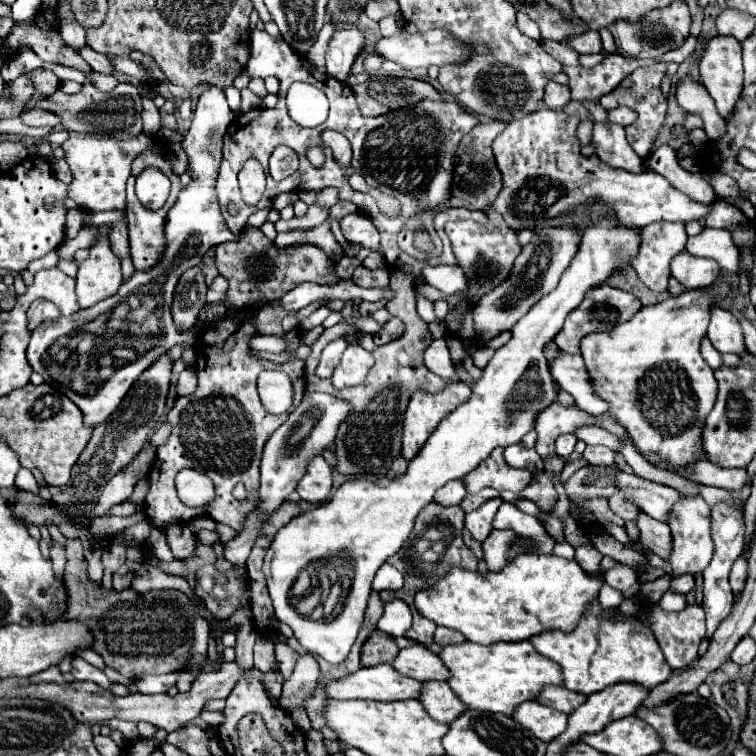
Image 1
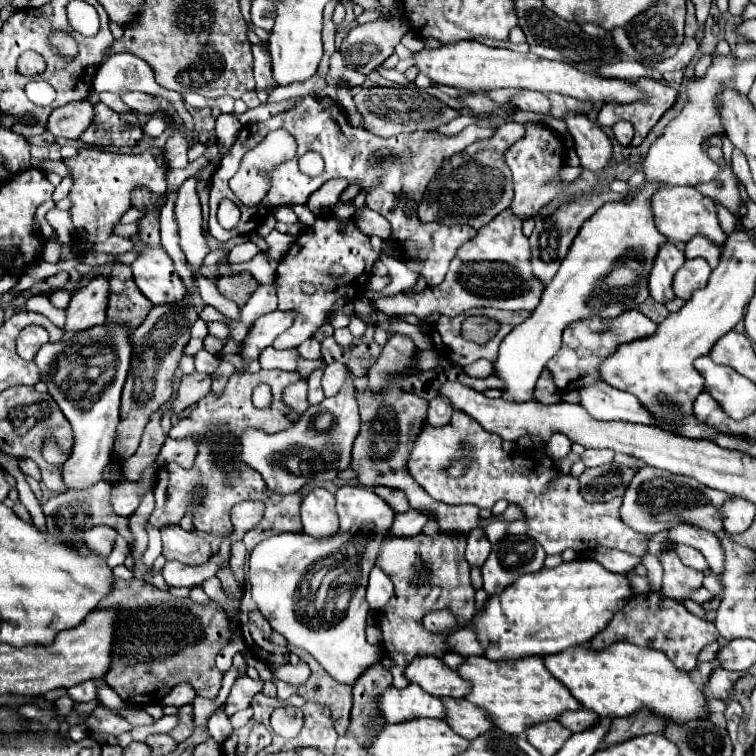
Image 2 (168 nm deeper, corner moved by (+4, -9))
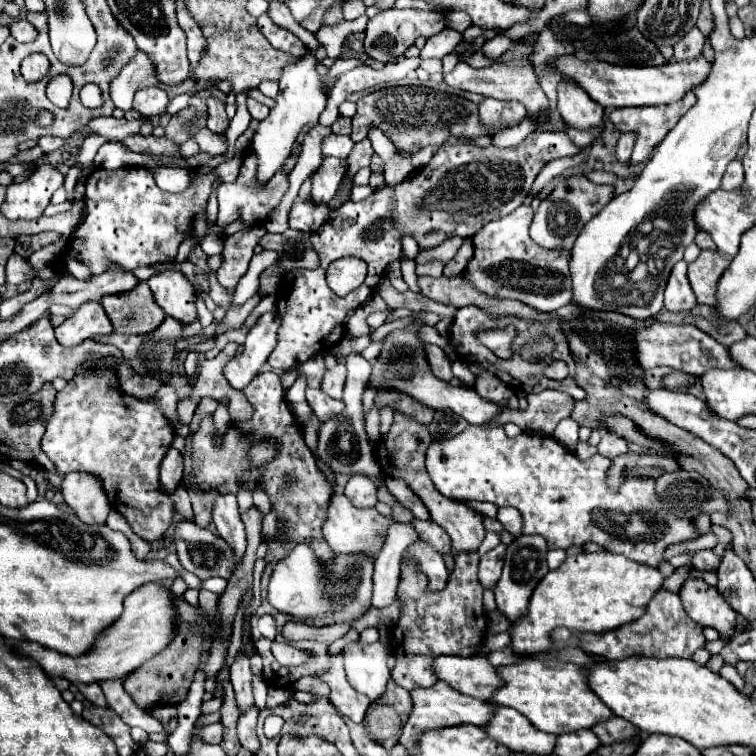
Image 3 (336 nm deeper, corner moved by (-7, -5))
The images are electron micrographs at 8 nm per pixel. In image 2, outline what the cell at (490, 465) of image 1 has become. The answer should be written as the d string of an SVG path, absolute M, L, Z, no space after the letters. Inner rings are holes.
M453 411L451 423L445 427L423 425L423 429L417 435L411 457L409 457L409 473L433 499L443 501L447 505L471 503L471 505L477 505L481 509L491 509L499 499L505 499L507 503L519 505L523 515L525 515L525 521L527 521L527 535L531 539L535 539L537 543L541 543L541 547L545 549L547 555L563 553L565 549L583 551L583 545L587 549L597 547L597 545L613 547L619 551L627 551L631 555L645 555L647 553L649 537L641 535L641 533L633 531L631 527L625 527L625 523L621 523L621 515L619 515L621 497L611 499L607 503L587 503L579 493L579 479L569 475L569 473L567 475L559 473L559 469L555 467L555 461L549 459L543 451L529 449L529 451L519 453L519 459L515 459L513 455L509 455L501 449L501 437L499 435L485 431L477 421L473 421L469 415L465 415L461 411ZM453 459L469 459L469 463L465 467L465 475L447 477L447 467L453 463Z

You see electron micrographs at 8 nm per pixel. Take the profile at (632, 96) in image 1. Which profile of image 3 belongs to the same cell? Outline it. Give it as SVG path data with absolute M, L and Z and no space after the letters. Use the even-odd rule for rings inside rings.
M686 93L680 101L656 107L622 107L610 111L610 121L618 131L636 131L638 141L634 145L630 163L642 163L650 157L652 149L664 139L664 135L678 123L678 119L696 103L694 93Z

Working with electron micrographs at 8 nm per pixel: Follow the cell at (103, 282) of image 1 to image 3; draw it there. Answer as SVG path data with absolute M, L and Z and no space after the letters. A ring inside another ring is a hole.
M98 301L80 305L80 309L70 319L56 327L56 339L60 339L64 347L74 347L80 345L84 339L106 333L112 333L112 323Z

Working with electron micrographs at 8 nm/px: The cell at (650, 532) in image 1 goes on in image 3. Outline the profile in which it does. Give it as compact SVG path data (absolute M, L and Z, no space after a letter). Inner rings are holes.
M688 575L688 579L684 581L682 589L680 589L680 599L682 599L682 605L686 609L686 613L700 625L704 627L714 627L720 631L722 637L732 637L734 631L736 631L736 611L724 601L724 597L718 593L716 587L710 587L704 579L698 579L698 577L692 577Z

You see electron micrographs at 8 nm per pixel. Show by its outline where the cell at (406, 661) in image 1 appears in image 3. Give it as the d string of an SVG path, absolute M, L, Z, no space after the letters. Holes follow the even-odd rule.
M438 655L432 661L432 671L452 689L482 701L488 701L492 691L500 687L500 677L496 675L496 669L486 661L486 657Z

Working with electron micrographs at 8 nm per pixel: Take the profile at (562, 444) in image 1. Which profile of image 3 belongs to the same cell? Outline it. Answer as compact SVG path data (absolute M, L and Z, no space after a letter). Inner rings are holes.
M570 417L568 419L562 419L558 425L556 425L556 431L552 435L564 449L568 451L574 451L576 449L576 443L578 443L578 423L572 421Z

